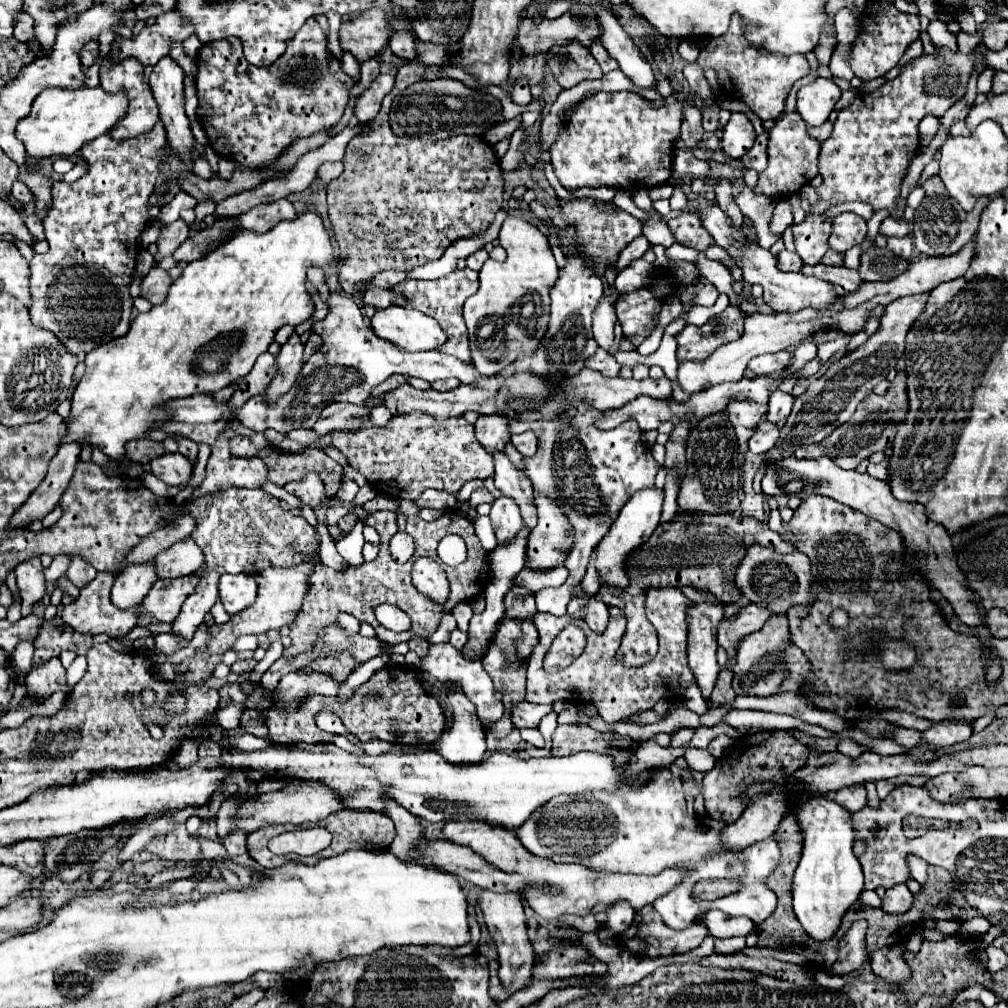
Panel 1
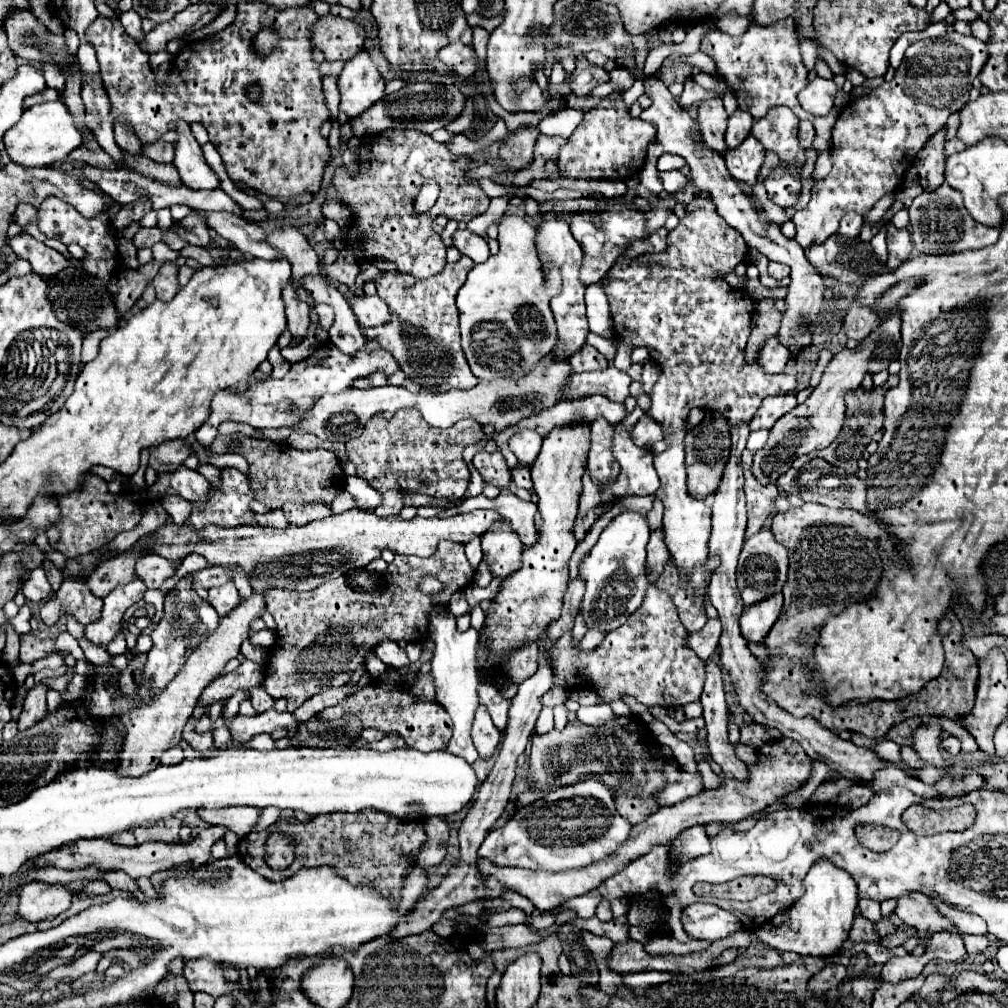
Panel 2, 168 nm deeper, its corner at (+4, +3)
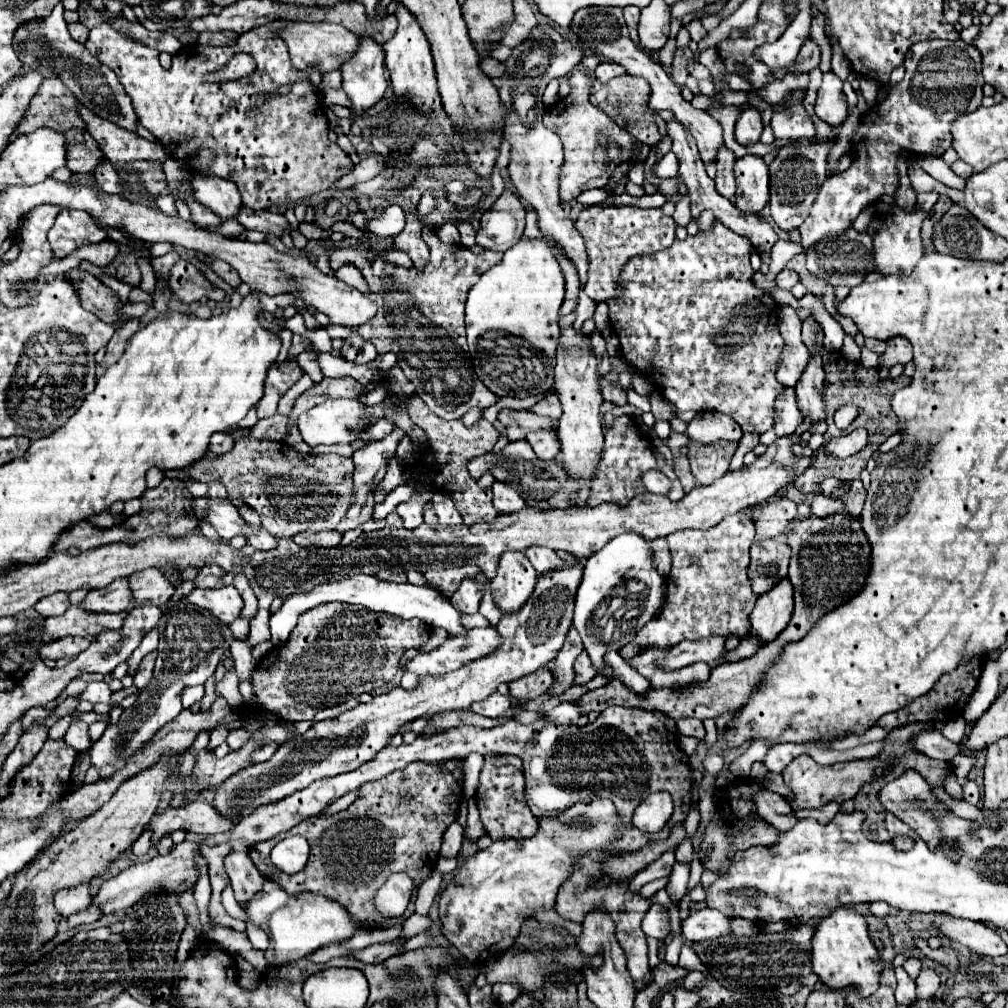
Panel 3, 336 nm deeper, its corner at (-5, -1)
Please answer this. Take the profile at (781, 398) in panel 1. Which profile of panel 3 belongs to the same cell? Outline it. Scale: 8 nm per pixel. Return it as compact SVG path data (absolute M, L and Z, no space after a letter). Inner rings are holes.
M786 389L778 401L776 401L776 409L778 409L778 423L760 435L760 441L764 445L770 445L772 441L776 441L778 437L788 437L796 431L796 427L802 423L802 413L796 405L796 395L794 389Z

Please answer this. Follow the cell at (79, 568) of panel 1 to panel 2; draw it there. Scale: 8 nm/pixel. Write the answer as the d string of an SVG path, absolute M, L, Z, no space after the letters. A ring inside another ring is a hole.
M63 577L63 585L57 591L53 603L55 605L43 605L41 609L41 619L45 625L57 623L63 613L73 613L77 621L81 621L83 625L95 623L101 617L103 607L103 599L89 591L87 579L73 579L73 577ZM67 581L79 581L79 583L67 583Z

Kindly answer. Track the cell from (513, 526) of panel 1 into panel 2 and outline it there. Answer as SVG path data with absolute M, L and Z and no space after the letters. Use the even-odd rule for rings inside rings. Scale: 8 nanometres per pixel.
M507 519L495 521L495 529L489 529L481 537L481 543L483 559L487 561L493 577L507 577L521 567L523 543Z

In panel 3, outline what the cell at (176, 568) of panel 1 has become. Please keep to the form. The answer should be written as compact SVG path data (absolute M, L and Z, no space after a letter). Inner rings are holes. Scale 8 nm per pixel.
M144 569L134 573L130 577L130 587L134 605L140 605L140 601L152 601L152 605L164 607L174 595L174 587L168 583L160 569Z

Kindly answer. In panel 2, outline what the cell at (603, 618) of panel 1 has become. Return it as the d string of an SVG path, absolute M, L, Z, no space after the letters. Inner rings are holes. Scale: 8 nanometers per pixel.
M591 629L591 631L587 631L587 635L581 639L581 649L585 649L585 651L589 651L589 649L595 649L599 643L603 641L603 633L599 633L599 629Z

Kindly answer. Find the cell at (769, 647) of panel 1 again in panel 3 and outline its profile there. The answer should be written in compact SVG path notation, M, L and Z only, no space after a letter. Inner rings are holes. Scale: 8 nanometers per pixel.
M786 579L772 587L772 591L764 593L764 597L758 597L754 611L750 613L750 621L752 629L762 637L764 643L776 639L790 623L794 611L792 593L792 583Z

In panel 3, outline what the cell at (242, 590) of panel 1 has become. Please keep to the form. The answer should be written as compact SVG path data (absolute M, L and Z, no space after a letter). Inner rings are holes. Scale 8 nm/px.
M232 585L220 587L220 589L198 589L196 587L192 593L182 595L180 601L212 611L212 615L226 625L230 625L238 617L238 613L244 605L240 593Z

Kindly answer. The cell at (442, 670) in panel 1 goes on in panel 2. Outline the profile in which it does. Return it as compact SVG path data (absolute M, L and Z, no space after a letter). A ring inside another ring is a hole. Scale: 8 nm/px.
M479 705L475 711L471 737L473 737L473 743L481 757L489 757L501 741L501 733L499 733L499 729L495 729L485 705Z

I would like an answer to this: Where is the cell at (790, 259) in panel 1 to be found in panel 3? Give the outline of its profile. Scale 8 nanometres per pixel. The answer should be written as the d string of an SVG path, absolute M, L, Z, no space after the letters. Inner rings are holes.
M782 269L782 271L778 273L778 277L776 277L776 285L778 285L780 289L792 289L798 281L800 281L798 273L796 273L796 271L790 271L790 269Z

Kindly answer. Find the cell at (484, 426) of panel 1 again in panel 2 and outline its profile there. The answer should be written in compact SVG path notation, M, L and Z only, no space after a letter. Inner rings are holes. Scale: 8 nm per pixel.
M481 447L473 457L473 465L477 467L477 471L483 475L483 479L487 483L493 483L497 487L509 487L511 473L509 473L507 461L499 447L493 453L489 453L485 447Z

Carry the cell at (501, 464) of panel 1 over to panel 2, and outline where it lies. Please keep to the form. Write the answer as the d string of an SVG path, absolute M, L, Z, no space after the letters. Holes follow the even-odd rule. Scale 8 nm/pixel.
M501 489L497 499L489 499L484 494L470 497L458 506L443 509L438 514L438 518L469 513L476 509L495 509L501 517L511 521L511 525L513 525L513 529L519 535L523 545L533 545L535 543L535 535L537 535L537 529L535 529L537 505L533 501L519 499L509 489Z

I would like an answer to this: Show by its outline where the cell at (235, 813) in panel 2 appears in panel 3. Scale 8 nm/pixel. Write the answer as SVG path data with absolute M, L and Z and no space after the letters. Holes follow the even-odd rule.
M196 799L190 807L174 809L168 807L164 813L156 813L152 821L146 825L152 829L152 845L156 847L162 837L172 835L178 829L198 833L198 835L214 835L214 833L228 833L234 823L206 803L204 799Z

